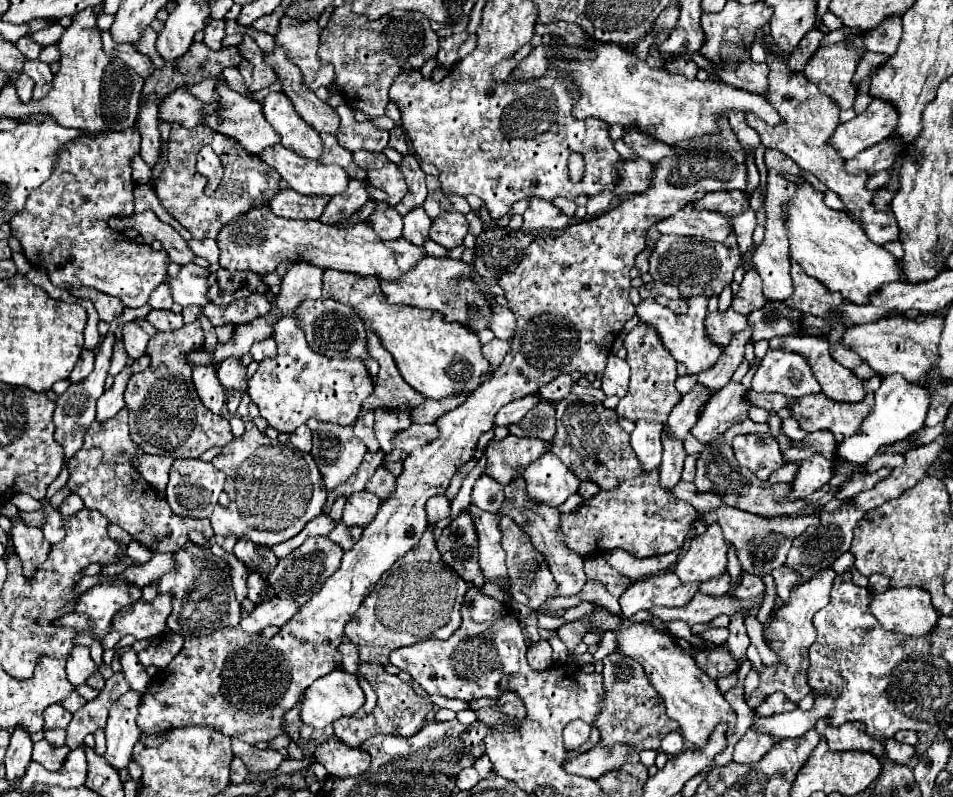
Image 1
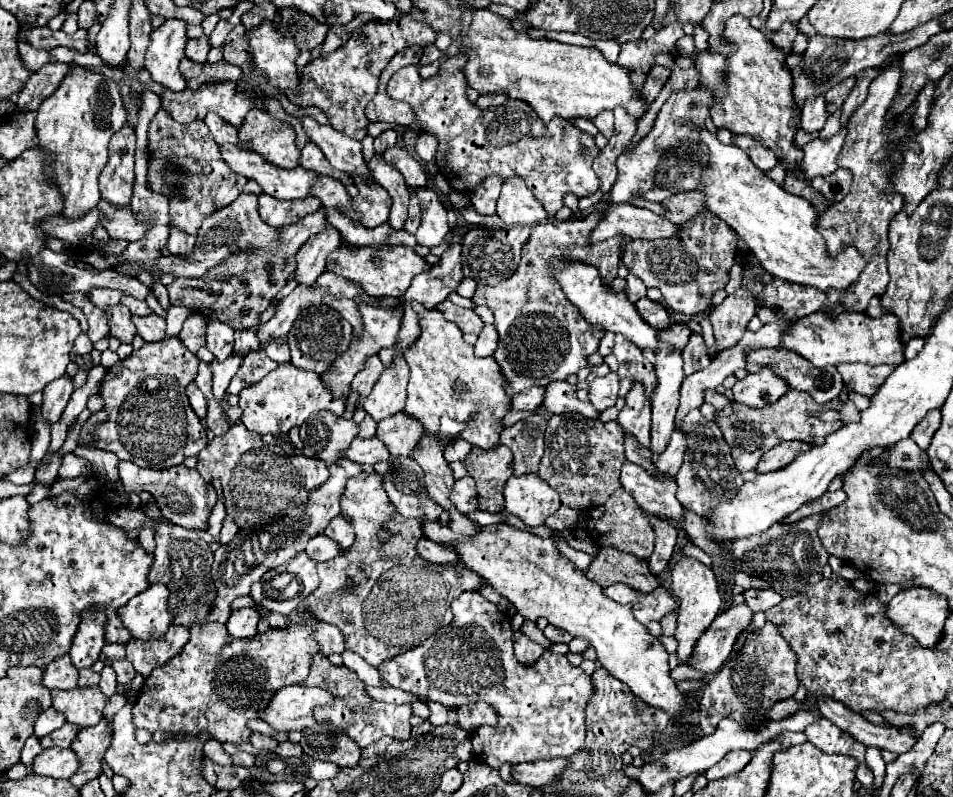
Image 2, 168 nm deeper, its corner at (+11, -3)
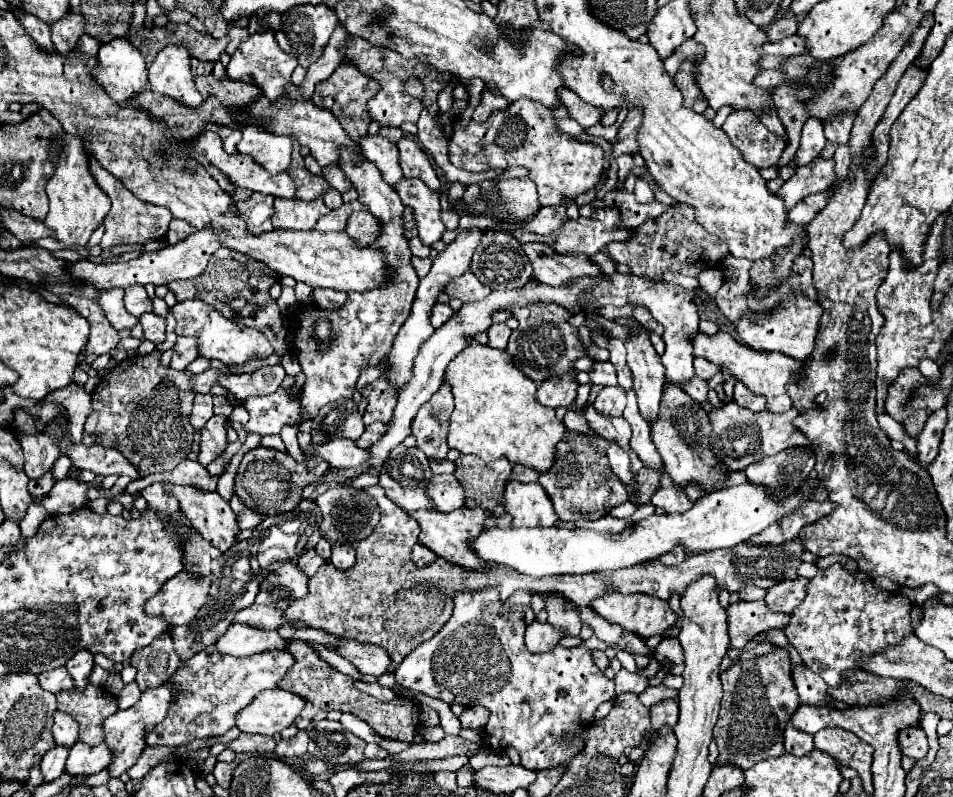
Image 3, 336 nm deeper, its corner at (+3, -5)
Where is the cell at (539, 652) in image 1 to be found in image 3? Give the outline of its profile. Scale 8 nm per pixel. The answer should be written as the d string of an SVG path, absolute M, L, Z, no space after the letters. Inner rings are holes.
M534 620L528 628L526 628L526 650L530 654L542 654L542 652L548 652L552 650L558 640L562 638L560 632L556 632L556 628L552 628L548 622L546 624L540 624L538 620Z

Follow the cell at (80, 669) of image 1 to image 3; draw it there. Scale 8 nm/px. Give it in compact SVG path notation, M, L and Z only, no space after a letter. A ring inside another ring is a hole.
M60 666L56 670L50 670L50 672L42 672L38 676L40 680L40 686L52 694L58 694L62 690L70 690L72 688L72 676L70 672L66 670L66 666Z

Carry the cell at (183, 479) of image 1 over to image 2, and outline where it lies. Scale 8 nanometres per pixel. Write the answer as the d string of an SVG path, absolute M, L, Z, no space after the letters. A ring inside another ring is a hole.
M118 462L120 470L120 480L126 488L126 492L150 492L160 510L162 516L178 526L184 528L196 528L196 530L206 530L208 528L208 516L216 504L216 490L206 484L206 480L198 474L198 470L188 470L186 466L172 466L166 470L150 470L150 468L140 468L132 462Z

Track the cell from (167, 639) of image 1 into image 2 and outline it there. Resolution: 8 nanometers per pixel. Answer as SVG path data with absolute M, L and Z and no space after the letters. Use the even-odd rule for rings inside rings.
M172 626L164 636L152 640L130 640L126 644L126 660L134 666L138 674L148 678L148 674L166 664L170 658L180 654L190 638L188 628Z

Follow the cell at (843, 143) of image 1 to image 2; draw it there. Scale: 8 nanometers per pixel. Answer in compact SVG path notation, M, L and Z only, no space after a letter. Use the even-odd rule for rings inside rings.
M840 130L830 140L812 140L808 142L804 150L804 158L800 162L800 174L804 180L814 180L816 176L830 176L838 166L836 158L844 146L846 130Z

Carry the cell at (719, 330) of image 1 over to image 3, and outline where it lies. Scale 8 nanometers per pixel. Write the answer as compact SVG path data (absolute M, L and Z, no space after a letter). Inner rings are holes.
M698 356L698 358L694 360L694 370L696 370L696 376L698 376L698 378L702 378L702 380L710 380L720 368L718 368L716 364L712 364L710 360Z

